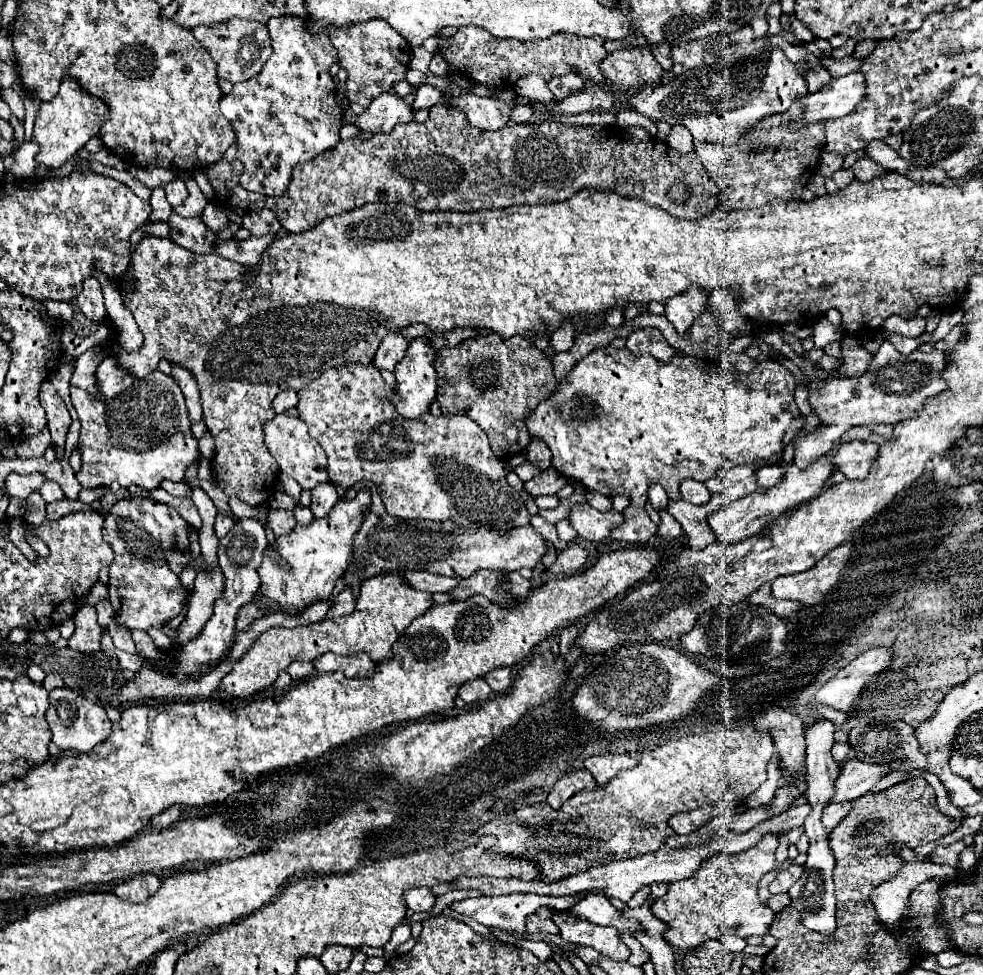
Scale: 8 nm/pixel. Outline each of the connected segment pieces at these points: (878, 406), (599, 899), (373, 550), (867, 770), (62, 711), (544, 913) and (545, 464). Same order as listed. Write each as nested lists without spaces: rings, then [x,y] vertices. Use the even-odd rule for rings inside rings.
[[[884,341],[882,347],[878,349],[878,353],[874,355],[872,363],[868,365],[868,371],[860,379],[816,379],[816,381],[812,381],[812,387],[810,387],[810,405],[812,405],[814,413],[820,415],[820,425],[824,423],[826,427],[820,433],[810,433],[810,435],[802,437],[796,443],[796,451],[794,451],[796,465],[798,467],[808,467],[808,463],[812,463],[820,455],[828,453],[832,449],[832,445],[840,439],[840,435],[844,431],[848,431],[850,427],[854,427],[854,425],[900,423],[900,421],[910,419],[916,413],[920,413],[924,409],[924,403],[928,399],[932,399],[932,397],[936,397],[938,393],[944,391],[944,379],[940,377],[940,371],[944,371],[946,363],[948,363],[948,353],[946,351],[934,349],[932,353],[924,353],[924,351],[916,349],[910,355],[902,355],[902,353],[898,353],[892,347],[890,341]]]
[[[584,895],[576,905],[572,905],[570,909],[562,911],[568,915],[574,915],[578,919],[596,923],[596,925],[610,925],[616,927],[618,931],[638,931],[640,923],[636,923],[636,919],[626,919],[622,915],[622,911],[618,911],[616,907],[610,905],[608,899],[604,899],[602,895]]]
[[[374,489],[372,509],[364,521],[364,529],[356,535],[356,555],[364,559],[354,573],[344,577],[344,585],[358,593],[362,581],[382,573],[404,573],[404,571],[432,571],[440,575],[470,577],[476,569],[490,571],[518,571],[522,567],[536,567],[546,553],[546,541],[534,531],[534,527],[518,527],[504,535],[484,527],[460,527],[456,523],[428,523],[422,519],[406,521],[386,513],[384,503]],[[368,565],[376,565],[366,569]],[[362,569],[362,571],[360,571]]]
[[[856,759],[846,761],[840,767],[840,775],[836,779],[836,793],[832,799],[836,803],[852,801],[858,797],[870,793],[872,787],[888,773],[888,765],[872,765],[872,763],[860,763]]]
[[[56,687],[50,691],[50,707],[46,711],[46,721],[52,731],[52,741],[64,751],[88,753],[92,751],[92,747],[102,743],[110,733],[110,719],[104,707],[90,703],[86,697],[66,687]]]
[[[540,909],[540,911],[534,911],[532,915],[528,915],[528,919],[526,919],[526,931],[528,931],[528,933],[546,931],[546,933],[558,935],[558,927],[556,927],[556,923],[552,921],[552,911]]]
[[[536,437],[530,441],[530,445],[526,447],[526,459],[532,461],[534,465],[538,465],[540,469],[548,469],[550,467],[550,449],[546,447],[546,443],[540,439],[536,441]]]

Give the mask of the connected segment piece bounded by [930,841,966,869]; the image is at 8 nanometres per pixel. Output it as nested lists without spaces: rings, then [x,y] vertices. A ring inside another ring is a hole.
[[[962,841],[946,845],[946,847],[936,847],[930,853],[930,859],[932,859],[932,863],[944,863],[944,865],[952,865],[952,867],[958,869],[958,865],[960,865],[960,853],[964,849],[966,849],[966,845]]]

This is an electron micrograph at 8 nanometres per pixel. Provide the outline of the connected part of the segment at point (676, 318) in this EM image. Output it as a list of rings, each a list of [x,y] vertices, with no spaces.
[[[690,287],[684,295],[676,295],[666,301],[664,317],[676,327],[678,335],[686,335],[692,323],[702,315],[704,307],[706,295],[702,291],[696,291],[696,287]]]

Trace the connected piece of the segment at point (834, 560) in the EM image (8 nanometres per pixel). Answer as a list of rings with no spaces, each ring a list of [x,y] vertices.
[[[854,539],[832,549],[808,571],[776,577],[772,581],[772,597],[800,601],[804,605],[820,603],[822,597],[838,583],[838,575],[852,555],[852,543]]]

